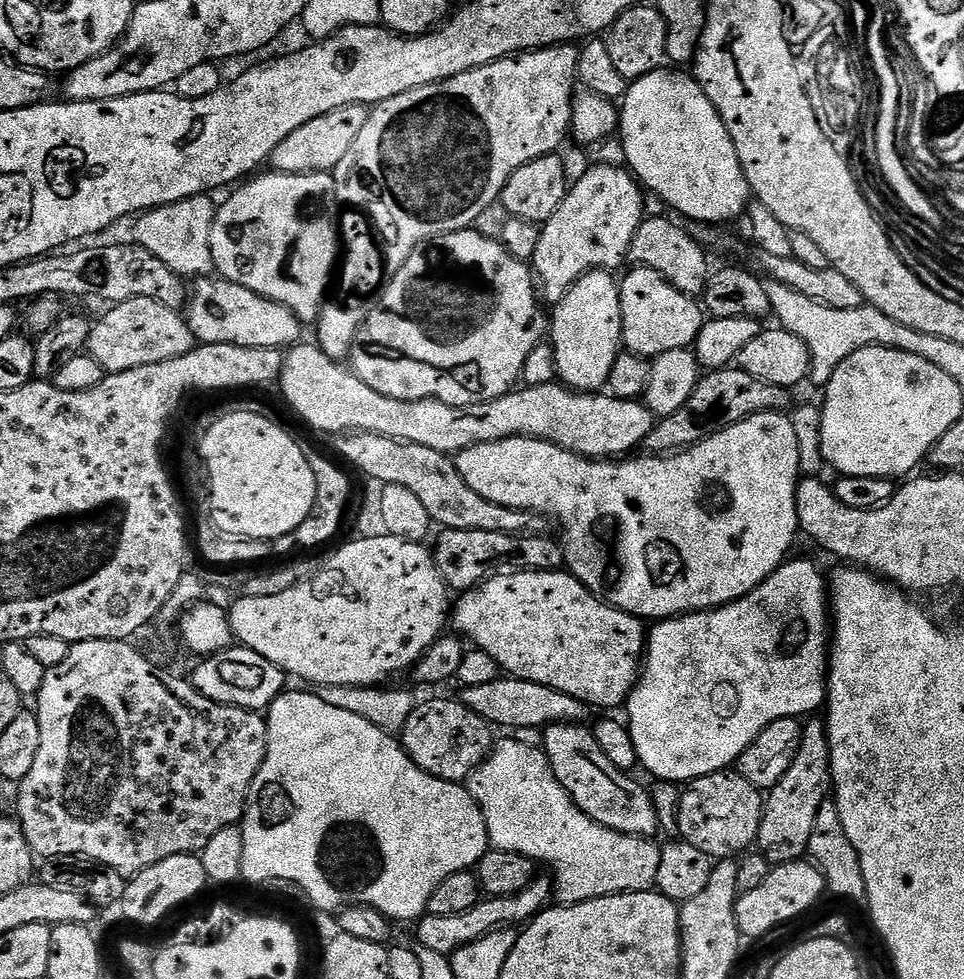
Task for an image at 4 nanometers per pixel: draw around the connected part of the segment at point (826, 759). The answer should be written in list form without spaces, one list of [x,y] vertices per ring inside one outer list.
[[[820,718],[809,719],[802,727],[802,742],[798,755],[794,758],[794,766],[790,766],[790,770],[782,774],[780,781],[766,792],[758,852],[773,866],[805,859],[810,838],[814,834],[818,810],[824,799],[833,791],[828,725],[823,719],[816,719]]]

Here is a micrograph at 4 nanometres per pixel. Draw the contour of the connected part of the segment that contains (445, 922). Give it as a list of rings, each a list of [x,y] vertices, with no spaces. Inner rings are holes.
[[[544,874],[537,875],[532,885],[522,890],[517,896],[497,896],[495,898],[481,899],[466,914],[454,914],[453,916],[429,916],[427,914],[419,918],[415,925],[415,939],[422,946],[436,950],[438,954],[451,957],[462,946],[466,946],[475,940],[481,940],[488,932],[494,932],[505,926],[524,926],[536,919],[545,908],[549,907],[554,896],[554,884]]]

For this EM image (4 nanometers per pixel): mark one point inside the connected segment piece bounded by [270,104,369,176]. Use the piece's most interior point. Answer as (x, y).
(320, 146)

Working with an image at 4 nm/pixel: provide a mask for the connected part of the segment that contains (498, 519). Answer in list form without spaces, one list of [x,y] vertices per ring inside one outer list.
[[[352,432],[341,440],[344,440],[340,444],[341,454],[361,474],[378,478],[385,484],[406,486],[406,490],[412,491],[420,499],[422,506],[430,510],[433,525],[441,529],[494,530],[498,534],[511,536],[544,534],[549,531],[549,517],[542,516],[539,512],[490,502],[490,498],[482,498],[478,490],[470,490],[470,486],[456,468],[455,459],[449,453],[430,450],[430,446],[388,438],[377,432]]]

